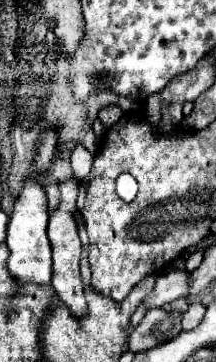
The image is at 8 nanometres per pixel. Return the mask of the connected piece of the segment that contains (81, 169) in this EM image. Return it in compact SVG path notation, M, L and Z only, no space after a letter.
M77 144L77 146L73 146L73 148L71 148L69 156L71 156L71 168L73 168L75 178L83 180L83 178L89 174L89 170L91 170L93 154L91 154L91 152L87 152L87 148L83 148L83 146L79 146L79 144Z

